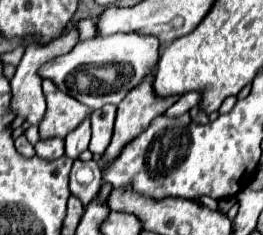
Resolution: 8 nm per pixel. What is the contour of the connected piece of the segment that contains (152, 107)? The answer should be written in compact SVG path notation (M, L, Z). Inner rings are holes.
M154 71L152 75L148 75L148 79L144 79L144 83L140 83L140 87L128 91L124 101L120 101L118 113L116 113L114 137L106 153L102 155L104 165L114 157L118 157L122 147L130 143L136 135L140 135L156 115L166 113L166 109L180 99L180 95L172 95L172 99L154 99L152 77L154 77Z

